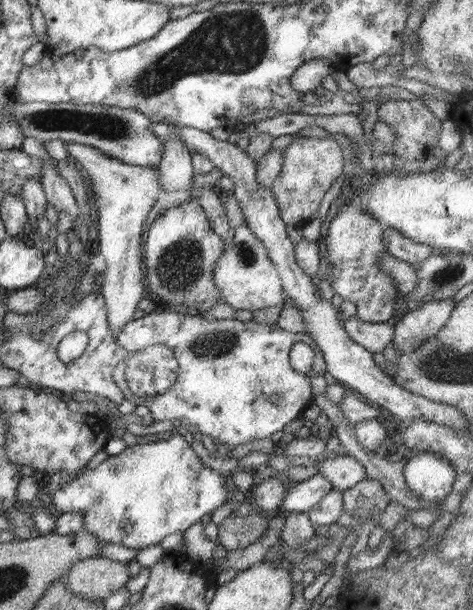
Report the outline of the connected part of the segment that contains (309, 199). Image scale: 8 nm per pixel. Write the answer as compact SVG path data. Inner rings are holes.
M302 137L293 140L284 150L284 162L278 178L272 183L272 195L280 209L280 217L296 231L318 216L320 202L344 168L344 150L332 137Z

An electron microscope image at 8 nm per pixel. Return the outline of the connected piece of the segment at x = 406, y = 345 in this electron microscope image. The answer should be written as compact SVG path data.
M453 298L432 300L422 306L413 306L394 326L392 344L397 353L408 353L422 345L430 336L448 322L453 308L457 305Z

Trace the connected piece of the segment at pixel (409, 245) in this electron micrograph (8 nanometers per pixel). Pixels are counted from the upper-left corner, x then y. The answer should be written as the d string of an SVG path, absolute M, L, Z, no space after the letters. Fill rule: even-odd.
M386 227L382 234L382 242L388 253L411 265L422 264L428 256L433 256L437 252L428 244L420 244L420 242L414 242L412 238L406 238L404 234L400 234L394 228Z

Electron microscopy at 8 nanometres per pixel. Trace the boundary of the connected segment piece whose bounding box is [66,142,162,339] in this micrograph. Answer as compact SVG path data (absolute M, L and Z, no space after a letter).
M74 142L66 143L69 149L69 156L75 158L82 168L86 178L90 178L90 186L92 192L96 196L96 208L98 208L98 242L99 242L99 260L106 267L104 275L100 278L101 295L106 303L108 312L108 326L110 332L116 339L116 334L120 332L120 328L124 328L124 324L128 324L134 318L134 312L138 307L142 306L142 294L147 289L144 275L144 247L142 246L142 234L146 228L146 218L152 207L156 203L158 196L162 193L160 189L160 173L154 166L132 166L124 164L116 158L110 158L107 154L102 153L92 146L83 146Z

